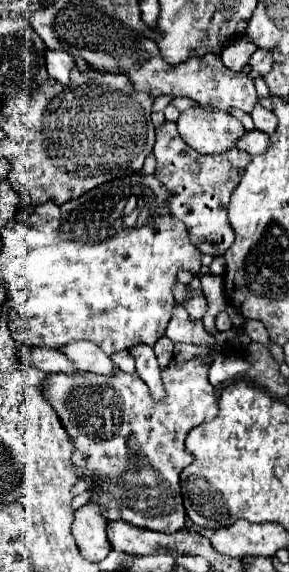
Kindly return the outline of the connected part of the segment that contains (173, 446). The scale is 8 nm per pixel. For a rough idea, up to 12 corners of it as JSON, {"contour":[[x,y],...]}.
{"contour":[[204,358],[164,402],[136,374],[48,374],[42,394],[108,520],[172,534]]}

